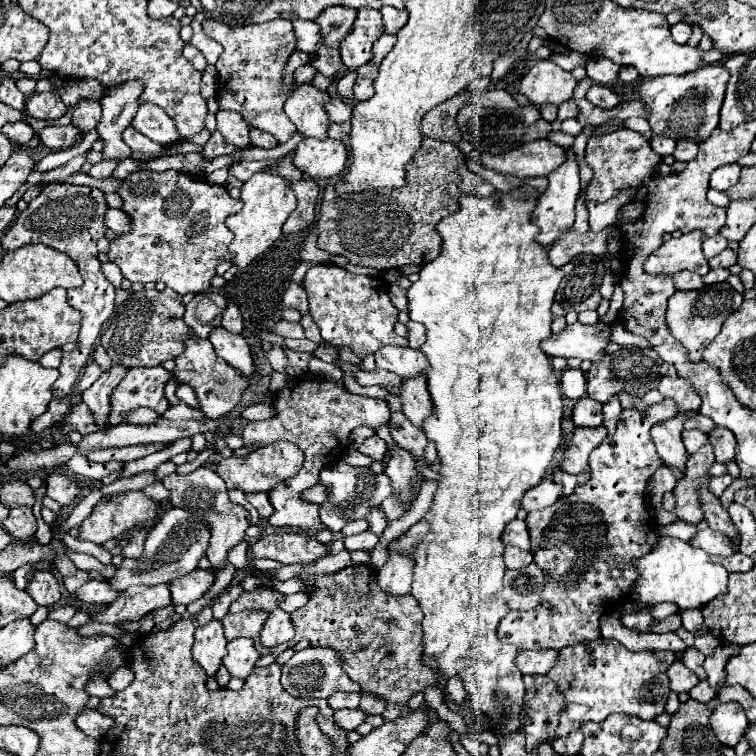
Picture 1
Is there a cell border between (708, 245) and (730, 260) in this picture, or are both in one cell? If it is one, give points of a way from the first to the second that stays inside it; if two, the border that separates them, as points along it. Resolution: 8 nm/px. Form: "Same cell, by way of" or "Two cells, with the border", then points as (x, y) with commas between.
Two cells, with the border (709, 260), (710, 258), (714, 258), (714, 256), (720, 254), (722, 250), (726, 250), (726, 248), (733, 250), (733, 252), (737, 252)

